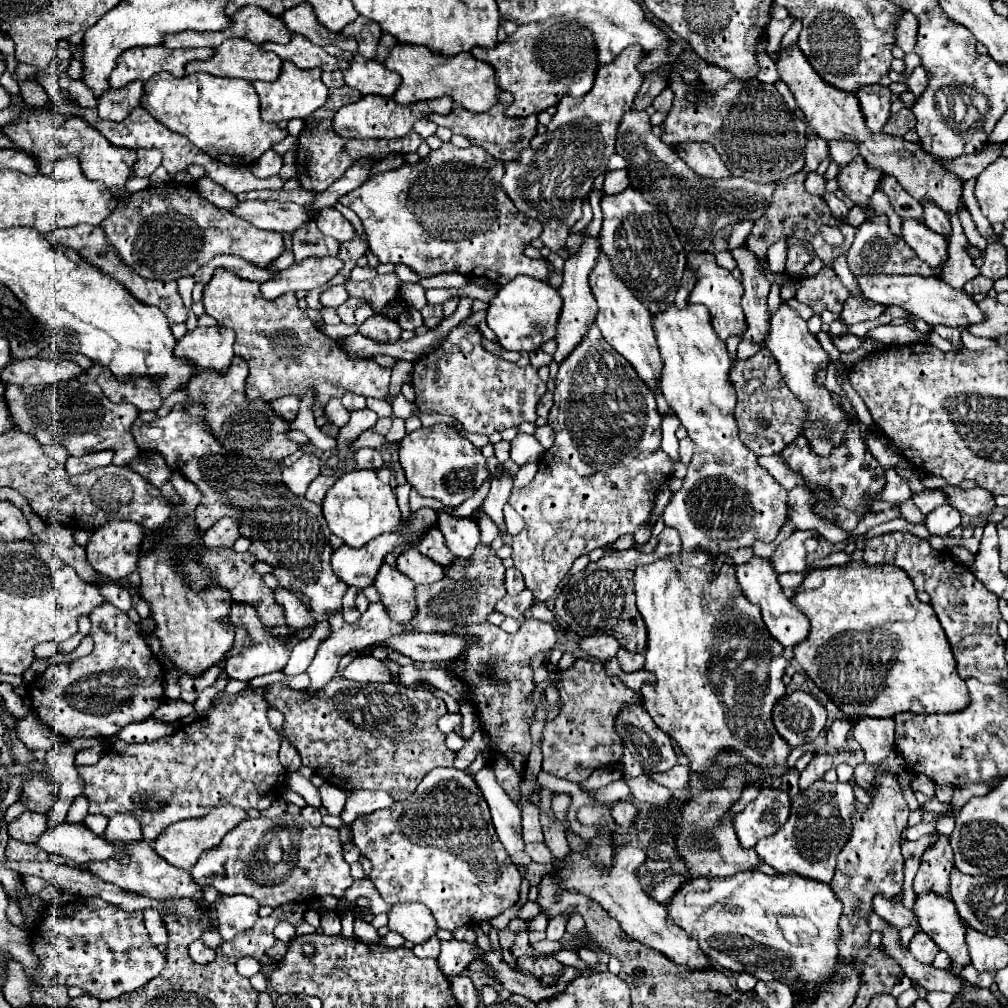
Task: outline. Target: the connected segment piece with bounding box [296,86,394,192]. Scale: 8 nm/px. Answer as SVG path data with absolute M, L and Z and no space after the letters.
M348 86L332 88L328 102L304 120L306 126L298 138L298 148L296 148L296 178L304 190L324 192L332 182L340 180L340 176L344 176L344 172L348 168L352 168L352 164L356 164L356 160L378 158L382 146L388 146L390 152L394 150L394 140L348 140L348 138L340 136L338 132L334 132L332 120L334 120L338 108L342 108L348 102L356 102L356 100L358 100L356 90L352 90Z

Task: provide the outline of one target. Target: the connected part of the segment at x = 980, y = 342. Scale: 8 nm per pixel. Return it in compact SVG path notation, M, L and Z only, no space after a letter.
M963 329L961 340L965 348L973 351L982 351L996 345L995 340L973 336L967 329Z

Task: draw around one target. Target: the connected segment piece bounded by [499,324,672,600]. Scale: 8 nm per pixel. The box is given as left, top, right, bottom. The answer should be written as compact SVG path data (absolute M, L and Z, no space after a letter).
M590 324L588 326L588 336L584 336L584 340L578 344L578 348L574 348L570 352L568 358L564 358L564 364L560 364L558 368L558 374L556 374L556 390L554 390L554 406L548 414L548 426L554 428L554 446L550 450L546 450L546 454L542 456L542 460L538 462L538 474L534 476L534 480L530 482L530 486L526 488L512 488L512 494L510 494L510 500L508 504L524 518L524 528L520 534L509 537L507 531L500 531L499 535L502 537L504 544L512 544L512 560L514 560L514 566L524 574L524 580L526 580L526 588L530 588L534 592L534 596L538 600L548 600L556 586L560 584L560 580L570 572L574 560L582 554L588 554L592 552L594 548L600 548L600 546L606 546L606 544L612 544L614 540L618 540L622 534L626 532L634 532L636 526L640 526L642 522L648 520L650 516L650 510L654 506L654 498L660 490L660 486L666 482L666 478L670 476L672 472L672 458L668 458L668 454L660 448L660 442L662 442L662 430L660 430L660 424L662 424L662 418L656 410L656 398L654 394L644 386L644 382L638 378L638 374L634 372L634 368L628 364L628 360L624 356L620 356L614 348L610 348L610 344L602 338L600 330L596 328L596 324Z

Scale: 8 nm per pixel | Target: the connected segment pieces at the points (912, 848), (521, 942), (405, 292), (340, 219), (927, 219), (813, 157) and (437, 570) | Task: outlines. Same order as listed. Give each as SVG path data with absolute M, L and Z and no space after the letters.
M928 834L928 836L924 836L924 838L916 840L916 842L904 838L904 842L900 844L900 848L902 848L902 854L904 854L904 856L918 856L918 858L920 858L922 852L924 852L930 844L934 844L934 842L936 842L934 834Z
M520 931L516 934L516 940L514 940L514 946L512 946L512 952L514 952L516 958L520 958L522 954L530 954L530 956L536 956L536 954L538 954L538 952L532 950L530 944L528 944L527 931Z
M400 284L400 296L402 300L406 300L408 306L414 306L414 308L422 308L426 304L424 288L420 284Z
M336 208L320 210L318 228L324 236L332 236L338 242L352 240L352 236L354 236L354 226Z
M920 200L920 204L924 208L924 224L942 236L950 236L950 220L944 210L936 208L936 204L928 204L928 200Z
M824 138L808 140L806 142L806 170L814 172L824 158L828 158L828 142Z
M408 548L398 556L396 568L408 578L412 578L416 584L434 584L444 576L444 568L440 564L414 548Z

